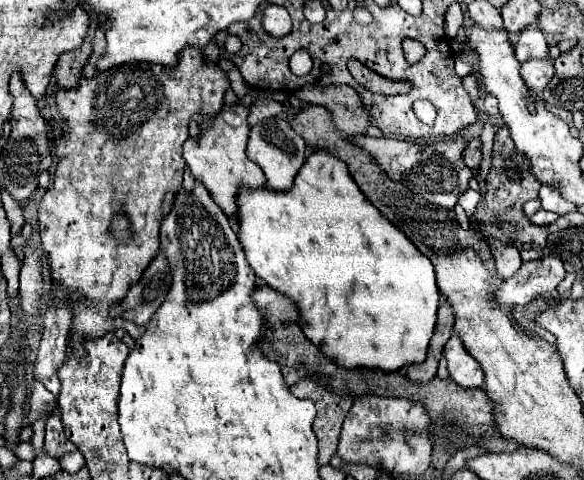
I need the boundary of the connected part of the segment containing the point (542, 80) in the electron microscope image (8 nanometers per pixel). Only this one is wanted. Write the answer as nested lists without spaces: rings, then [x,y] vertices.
[[[525,61],[521,63],[521,77],[535,95],[541,95],[553,77],[553,61]]]

